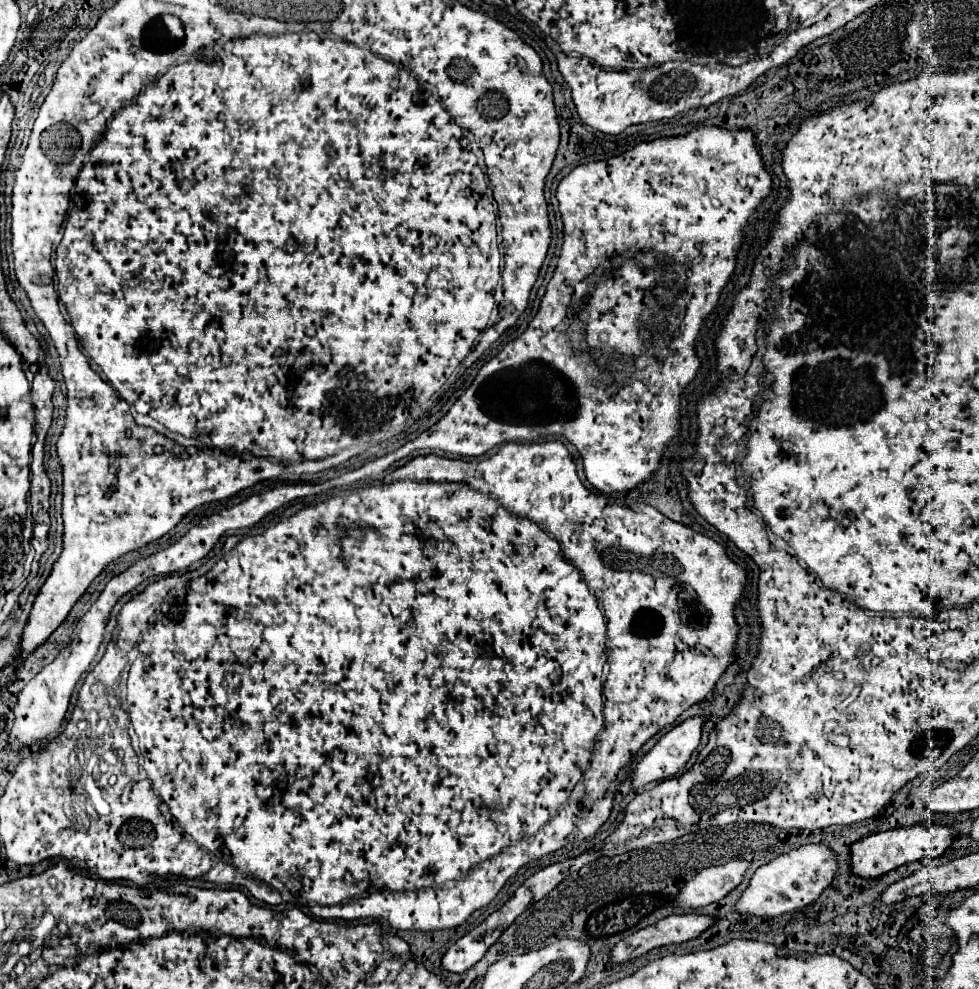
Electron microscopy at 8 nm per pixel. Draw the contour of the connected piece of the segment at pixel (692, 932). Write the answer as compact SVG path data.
M674 914L668 916L644 930L638 930L624 940L620 940L612 952L610 962L622 964L630 962L654 948L668 946L668 944L680 944L686 940L696 938L702 930L706 930L714 922L712 916L698 916L698 914Z

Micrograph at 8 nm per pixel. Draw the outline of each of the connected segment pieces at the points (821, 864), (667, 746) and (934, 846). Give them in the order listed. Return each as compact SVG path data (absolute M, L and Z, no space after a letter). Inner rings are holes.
M808 844L808 846L796 848L760 866L752 874L748 888L742 892L742 896L734 904L734 910L740 916L762 916L762 918L774 918L786 912L800 910L822 894L822 890L832 882L834 872L836 872L836 856L826 846Z
M692 716L684 722L680 722L678 726L674 726L670 732L666 732L658 742L656 746L640 760L636 772L634 772L634 778L632 778L632 788L642 788L650 782L660 782L660 780L666 780L666 778L672 778L676 776L678 772L684 770L686 762L692 758L694 750L700 746L700 736L702 736L702 728L704 724L710 720L710 716Z
M916 824L916 826L896 828L888 832L876 832L850 846L850 872L866 880L878 878L882 874L888 874L890 870L896 870L902 864L910 864L926 856L940 856L952 844L954 838L956 838L954 830L936 824Z

